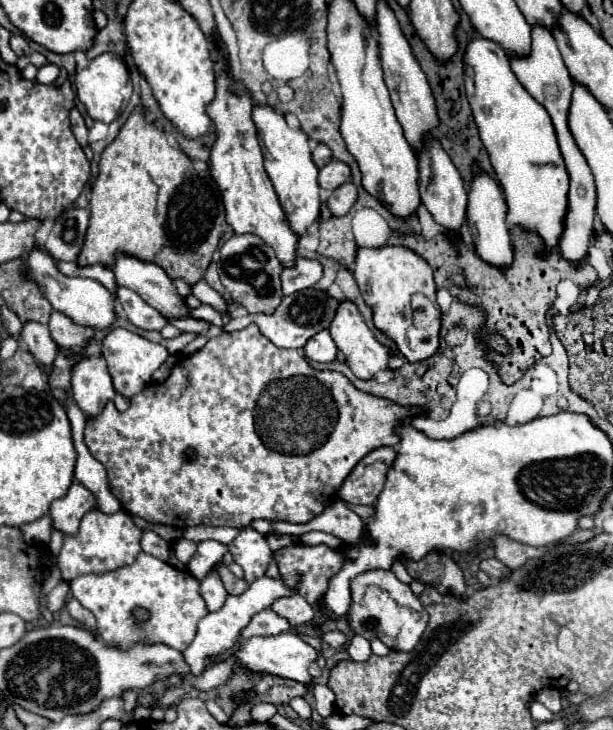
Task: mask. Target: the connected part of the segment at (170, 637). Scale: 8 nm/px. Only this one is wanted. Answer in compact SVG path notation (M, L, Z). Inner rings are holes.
M140 553L132 565L114 573L82 575L70 583L72 595L94 613L102 641L122 651L134 647L136 643L164 643L184 651L196 635L198 621L208 613L198 587L198 579L188 575L188 571L180 571L146 553ZM134 607L148 609L150 621L138 625L132 617Z

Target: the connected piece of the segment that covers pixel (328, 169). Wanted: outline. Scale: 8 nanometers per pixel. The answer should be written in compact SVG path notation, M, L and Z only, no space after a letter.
M330 161L326 167L320 169L320 175L318 175L320 187L328 189L328 191L332 191L348 181L350 181L350 167L340 161Z

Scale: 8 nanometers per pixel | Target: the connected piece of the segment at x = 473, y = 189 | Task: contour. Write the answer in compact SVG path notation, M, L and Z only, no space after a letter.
M480 171L480 175L472 175L472 183L468 183L466 221L472 231L476 253L486 263L492 263L496 267L508 267L512 263L514 251L512 251L512 241L506 225L506 203L504 203L500 185L490 175L484 175L484 171Z

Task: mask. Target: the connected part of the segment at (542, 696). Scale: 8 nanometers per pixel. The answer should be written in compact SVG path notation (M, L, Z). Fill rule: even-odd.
M542 689L542 691L536 695L536 701L540 701L542 705L546 705L552 713L558 713L558 711L562 709L558 689Z

